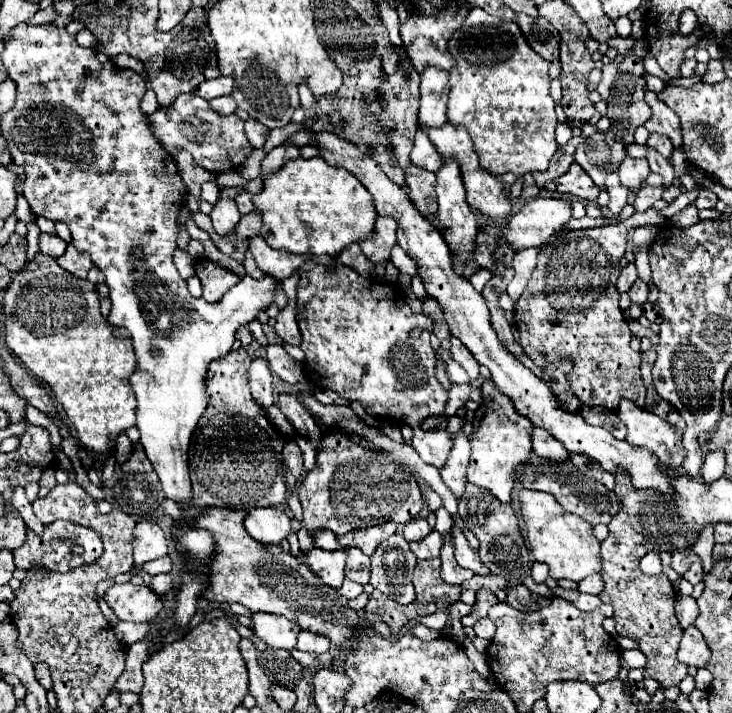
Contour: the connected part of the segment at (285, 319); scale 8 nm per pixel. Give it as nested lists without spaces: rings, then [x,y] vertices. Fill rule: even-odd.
[[[294,273],[288,281],[282,283],[288,295],[288,305],[278,313],[276,325],[274,325],[276,333],[284,339],[284,343],[290,343],[290,345],[300,345],[302,341],[300,329],[296,323],[296,283],[298,283],[298,273]]]

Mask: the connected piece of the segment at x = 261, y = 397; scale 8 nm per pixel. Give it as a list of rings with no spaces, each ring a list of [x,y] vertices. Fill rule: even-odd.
[[[257,358],[252,361],[250,369],[248,369],[248,381],[250,381],[254,401],[258,405],[262,405],[264,409],[272,407],[274,405],[273,374],[266,360]]]

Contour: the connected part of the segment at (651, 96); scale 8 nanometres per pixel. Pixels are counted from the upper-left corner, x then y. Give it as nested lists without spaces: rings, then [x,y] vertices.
[[[646,89],[646,103],[652,109],[652,119],[644,125],[648,131],[658,131],[670,137],[670,141],[674,143],[676,149],[682,147],[682,135],[680,135],[680,119],[676,117],[676,113],[672,109],[668,109],[654,91]]]

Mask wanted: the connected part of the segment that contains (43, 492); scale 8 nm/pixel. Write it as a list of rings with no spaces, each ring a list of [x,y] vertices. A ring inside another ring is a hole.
[[[46,467],[42,471],[42,479],[40,479],[40,491],[38,491],[38,497],[46,497],[52,487],[56,487],[56,477],[54,477],[54,469],[52,467]]]

